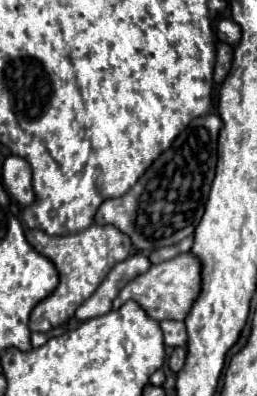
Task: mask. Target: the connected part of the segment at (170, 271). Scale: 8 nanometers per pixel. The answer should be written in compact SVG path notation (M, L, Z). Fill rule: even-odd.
M191 251L179 253L177 257L159 265L151 265L147 273L137 275L119 293L121 301L137 301L157 321L183 321L187 317L187 311L191 311L191 303L195 303L195 295L199 295L199 259L195 259Z

